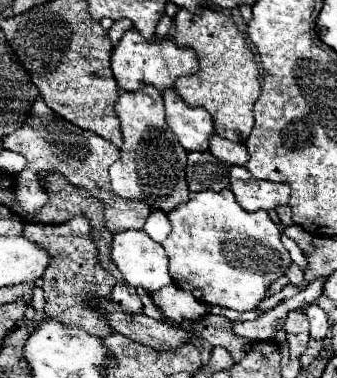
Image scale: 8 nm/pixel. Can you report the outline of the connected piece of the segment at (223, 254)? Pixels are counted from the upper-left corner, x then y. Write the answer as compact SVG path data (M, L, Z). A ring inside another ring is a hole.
M228 188L192 194L186 204L170 210L168 218L172 232L162 246L170 258L170 276L178 288L194 294L200 302L238 312L254 310L268 286L292 264L280 240L280 226L270 220L266 210L246 212Z

